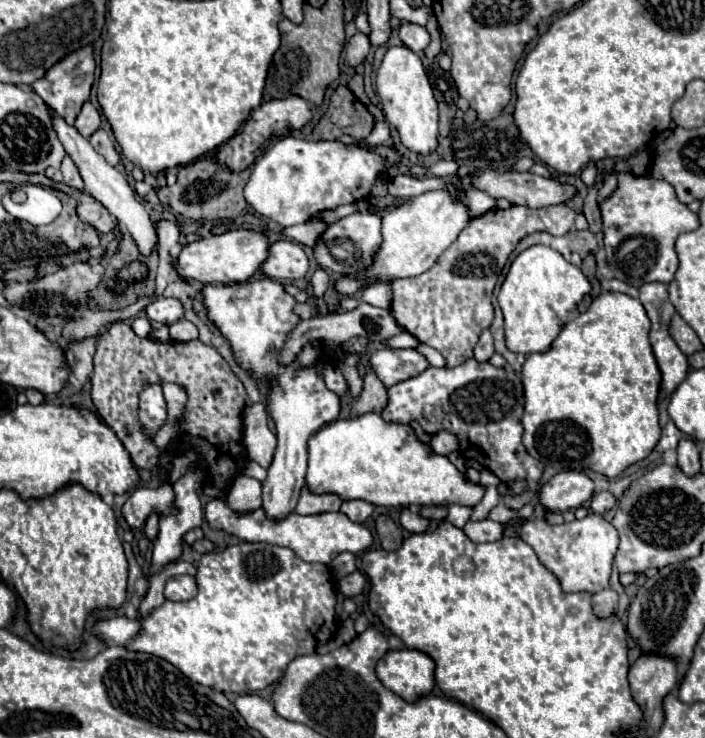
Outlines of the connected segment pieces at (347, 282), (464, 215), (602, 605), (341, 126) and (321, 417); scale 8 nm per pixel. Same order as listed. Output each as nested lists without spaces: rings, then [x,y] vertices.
[[[342,278],[342,280],[336,282],[336,290],[342,292],[342,294],[346,294],[346,296],[354,294],[358,288],[360,288],[360,282],[354,280],[354,278]]]
[[[430,190],[416,198],[406,200],[404,204],[392,208],[382,218],[382,236],[384,242],[374,256],[374,264],[370,266],[370,274],[376,280],[396,280],[396,278],[408,278],[418,276],[434,266],[436,258],[458,238],[458,234],[466,228],[470,220],[468,206],[452,198],[450,190]]]
[[[604,588],[604,590],[600,590],[592,596],[594,614],[600,616],[600,618],[606,618],[606,616],[614,614],[616,606],[618,606],[618,594],[612,588]]]
[[[338,86],[330,98],[330,110],[316,126],[320,138],[336,140],[340,136],[352,136],[354,140],[366,138],[374,126],[372,114],[360,104],[346,86]]]
[[[272,278],[252,280],[248,282],[248,294],[244,294],[244,284],[240,294],[236,292],[236,284],[204,284],[198,296],[206,308],[208,320],[230,344],[238,366],[246,370],[252,380],[268,386],[266,406],[276,422],[278,446],[268,468],[268,478],[262,484],[262,508],[268,518],[282,518],[296,508],[298,492],[304,486],[308,438],[338,418],[340,396],[324,384],[318,360],[310,366],[302,366],[298,360],[286,366],[276,362],[292,328],[300,322],[300,316],[294,312],[296,298],[290,296],[280,282]]]

